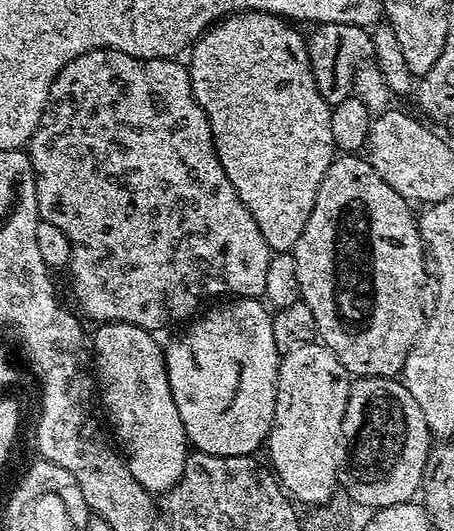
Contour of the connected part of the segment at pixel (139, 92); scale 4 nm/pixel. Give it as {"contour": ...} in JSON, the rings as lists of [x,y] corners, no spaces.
{"contour":[[[97,48],[94,52],[67,62],[51,86],[49,101],[37,133],[27,145],[27,155],[37,176],[37,215],[40,219],[51,222],[51,226],[59,226],[59,230],[67,234],[73,259],[73,292],[81,303],[80,311],[85,311],[93,322],[134,324],[140,328],[158,330],[157,328],[165,328],[176,320],[188,321],[196,317],[199,312],[197,307],[212,296],[261,298],[265,294],[267,266],[273,252],[267,238],[263,238],[255,218],[239,198],[235,186],[231,186],[231,178],[227,178],[213,145],[213,131],[207,114],[193,97],[189,69],[184,63],[176,64],[177,62],[173,58],[140,60],[114,48]]]}

